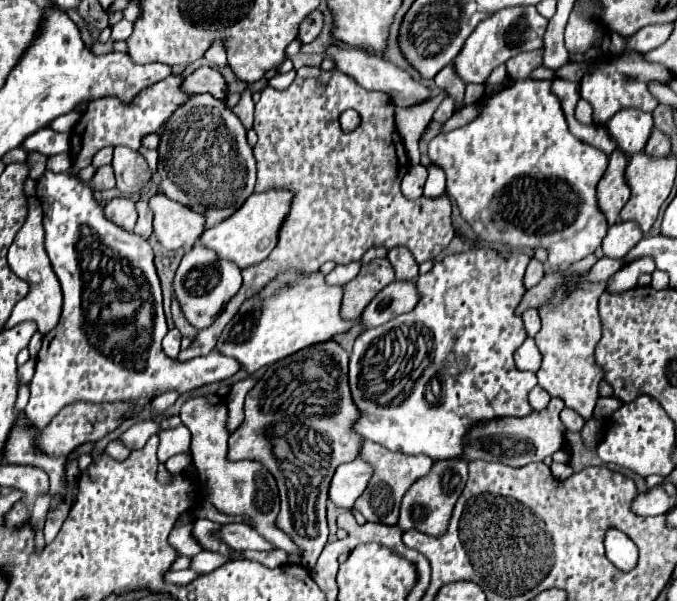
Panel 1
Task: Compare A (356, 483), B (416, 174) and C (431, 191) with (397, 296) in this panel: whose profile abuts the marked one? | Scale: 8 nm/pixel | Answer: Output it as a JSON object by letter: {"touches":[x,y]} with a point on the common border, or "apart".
{"A":"apart","B":"apart","C":"apart"}

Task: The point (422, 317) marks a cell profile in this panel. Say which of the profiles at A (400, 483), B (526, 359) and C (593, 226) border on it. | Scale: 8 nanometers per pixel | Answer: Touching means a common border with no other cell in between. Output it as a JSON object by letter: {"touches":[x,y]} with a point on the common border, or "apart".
{"A":{"touches":[400,452]},"B":{"touches":[514,359]},"C":{"touches":[503,246]}}

